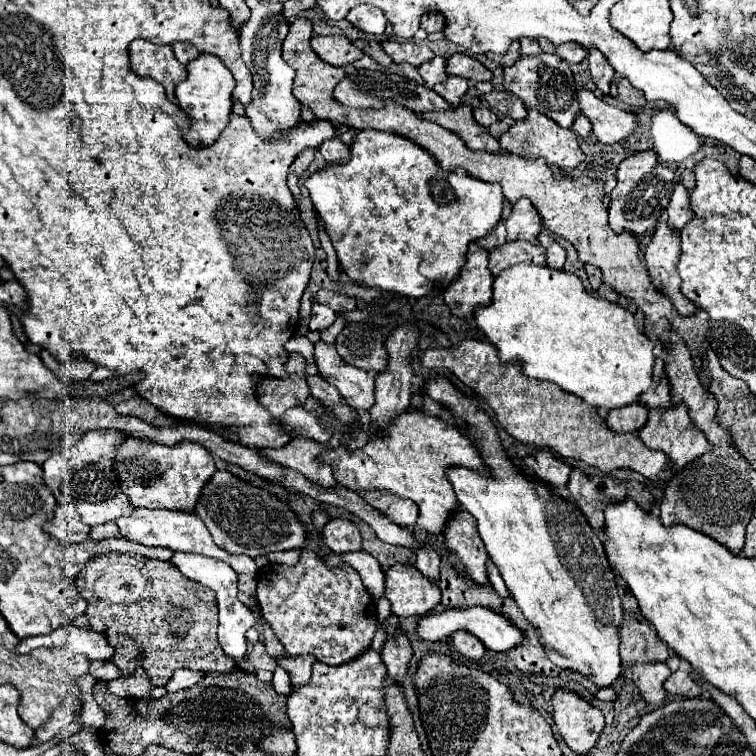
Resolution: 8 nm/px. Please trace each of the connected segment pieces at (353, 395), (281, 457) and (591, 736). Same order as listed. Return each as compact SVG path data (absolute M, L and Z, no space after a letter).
M322 340L316 342L314 356L318 374L338 388L340 396L354 410L370 410L374 404L374 378L366 370L358 370L356 366L344 364L336 352L336 344L326 344Z
M294 436L282 448L262 450L262 456L280 464L280 466L288 466L288 468L304 474L308 480L312 480L320 486L336 486L336 480L332 476L332 468L328 468L328 464L320 464L316 460L316 456L322 450L324 450L322 444L318 444L314 440L308 440L308 438Z
M558 688L554 692L552 708L554 724L568 748L576 754L586 754L604 728L602 710L568 688Z

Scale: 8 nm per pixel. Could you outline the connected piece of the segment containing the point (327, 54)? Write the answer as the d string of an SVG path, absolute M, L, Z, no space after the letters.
M312 36L314 52L332 66L346 66L364 56L346 36Z

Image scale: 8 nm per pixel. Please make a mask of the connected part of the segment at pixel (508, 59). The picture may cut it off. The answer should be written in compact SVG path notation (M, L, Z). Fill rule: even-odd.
M514 42L506 54L492 54L492 60L502 66L512 66L520 58L520 42Z

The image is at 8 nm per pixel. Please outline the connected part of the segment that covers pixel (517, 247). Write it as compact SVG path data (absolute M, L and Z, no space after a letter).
M516 240L516 242L504 242L502 246L488 252L490 256L490 272L498 276L504 268L516 264L516 262L532 262L532 264L546 264L546 250L540 244Z

